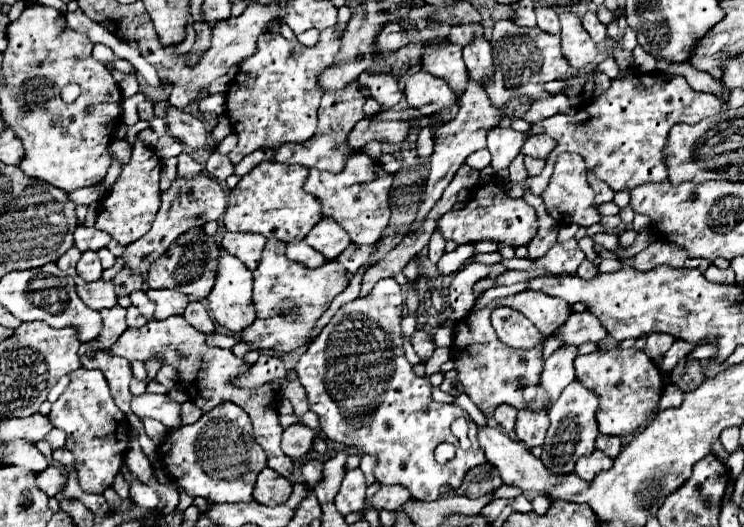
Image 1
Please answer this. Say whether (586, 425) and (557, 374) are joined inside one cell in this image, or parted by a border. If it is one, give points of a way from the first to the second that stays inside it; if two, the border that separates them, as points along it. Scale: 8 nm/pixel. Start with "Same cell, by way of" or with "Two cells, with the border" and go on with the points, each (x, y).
Two cells, with the border (547, 407), (550, 407), (558, 400), (562, 390), (576, 379)

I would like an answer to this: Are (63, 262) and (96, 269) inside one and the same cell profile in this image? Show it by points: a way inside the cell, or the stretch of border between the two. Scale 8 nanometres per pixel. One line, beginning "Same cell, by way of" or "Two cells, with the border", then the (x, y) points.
Two cells, with the border (78, 278), (75, 269), (77, 263), (79, 262), (79, 257), (81, 257), (82, 255), (82, 252)

